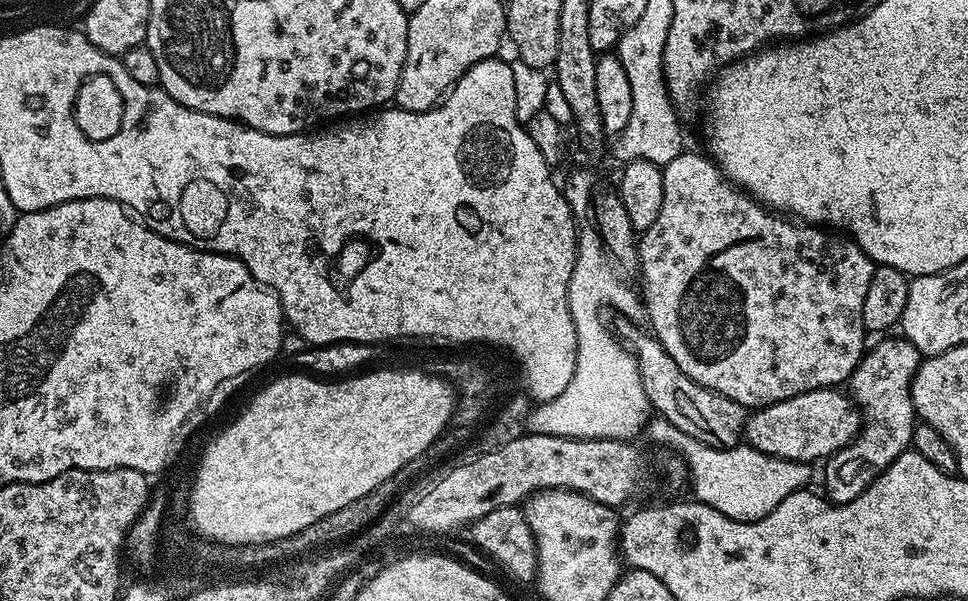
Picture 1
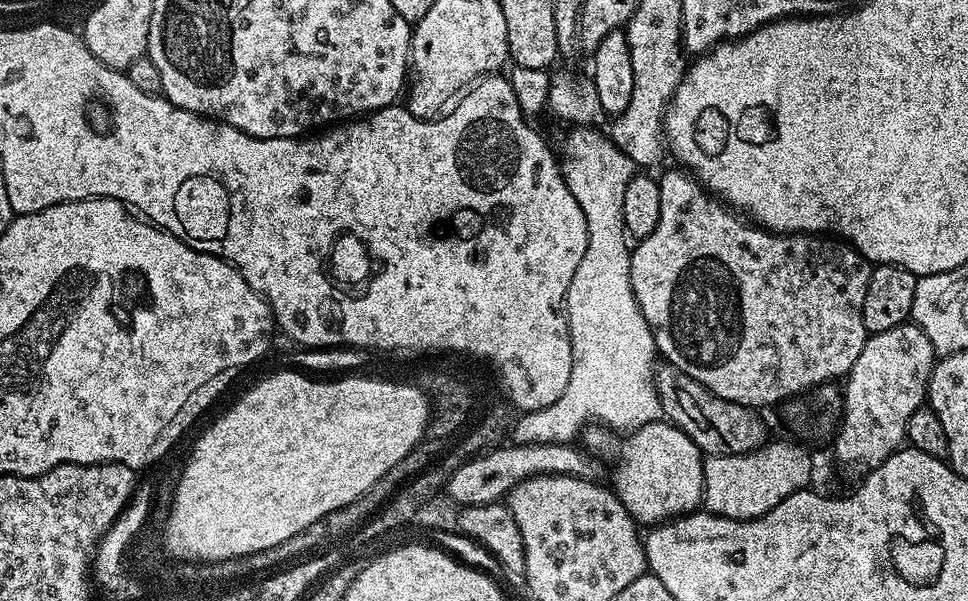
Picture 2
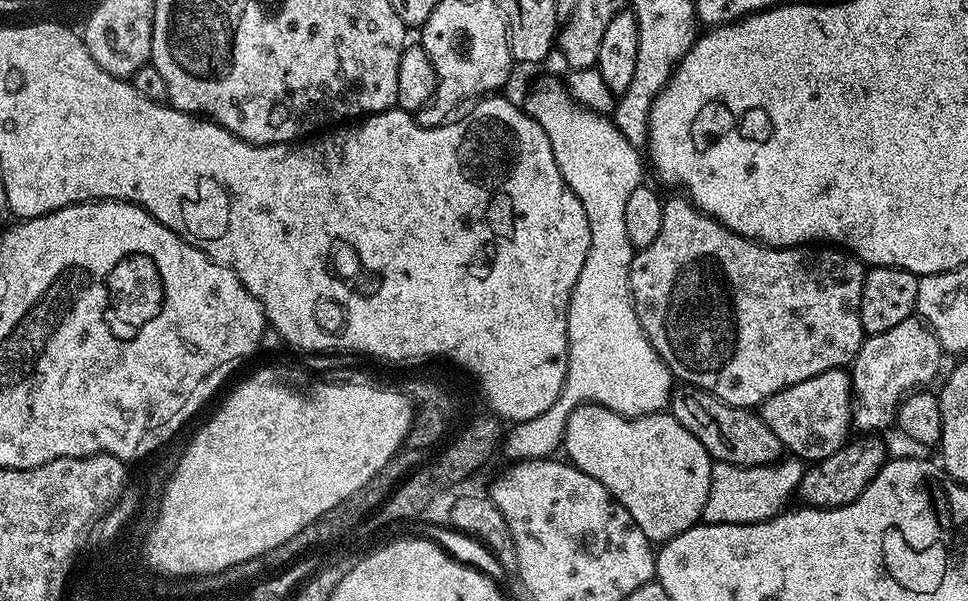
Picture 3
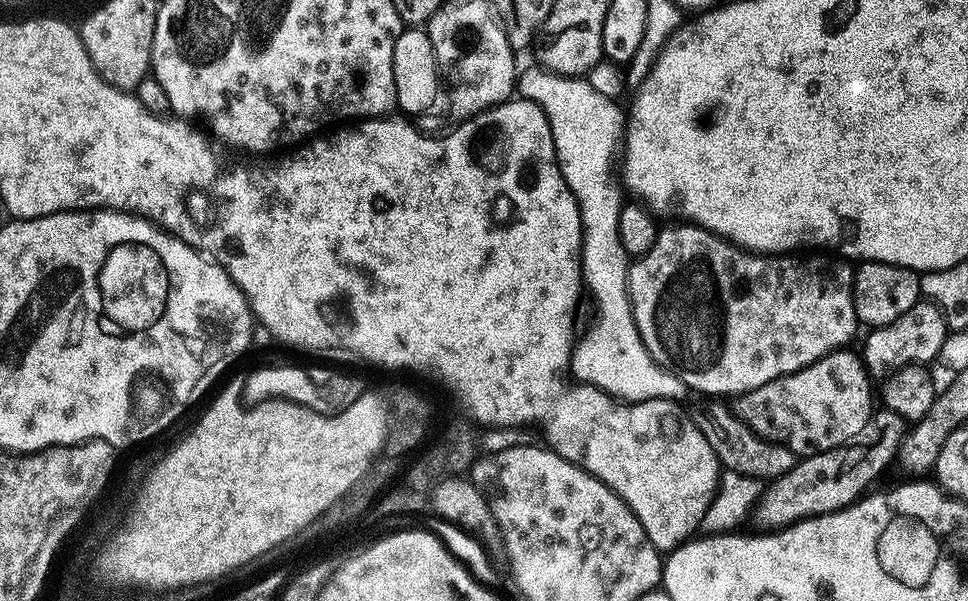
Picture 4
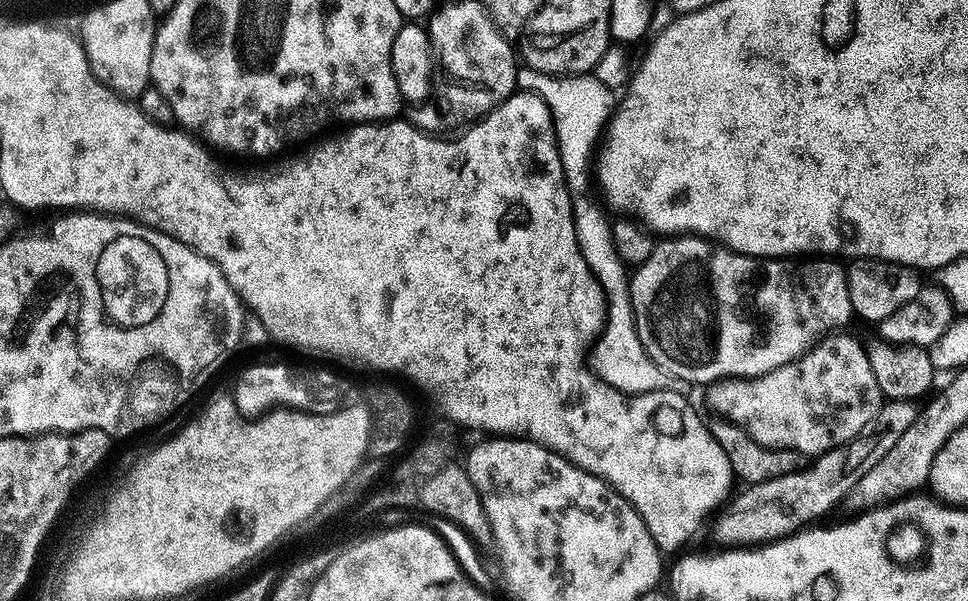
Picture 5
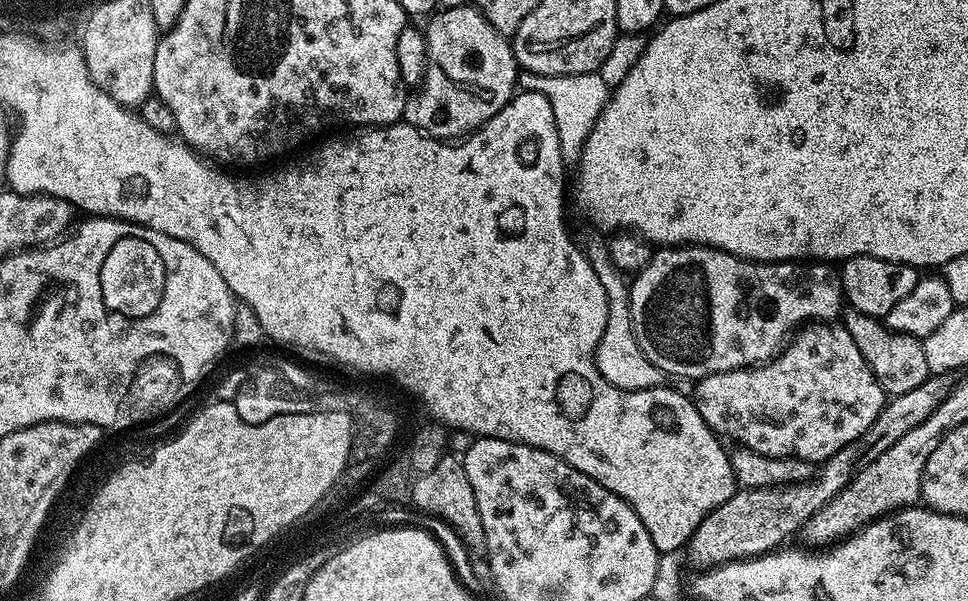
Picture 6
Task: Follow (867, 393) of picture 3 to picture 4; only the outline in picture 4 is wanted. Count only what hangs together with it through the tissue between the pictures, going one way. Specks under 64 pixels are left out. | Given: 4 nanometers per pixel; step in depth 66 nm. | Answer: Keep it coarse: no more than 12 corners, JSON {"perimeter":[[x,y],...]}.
{"perimeter":[[931,302],[873,328],[869,373],[928,366],[950,329]]}

